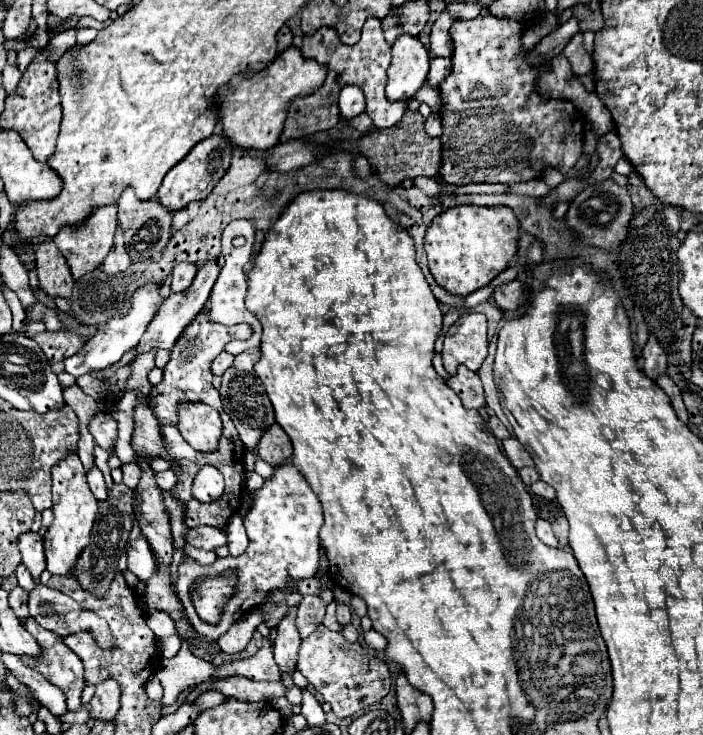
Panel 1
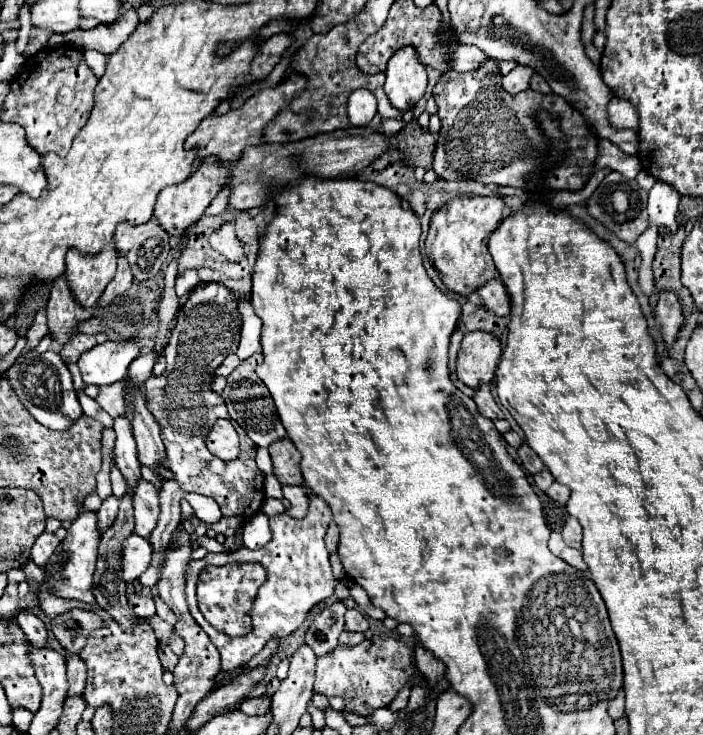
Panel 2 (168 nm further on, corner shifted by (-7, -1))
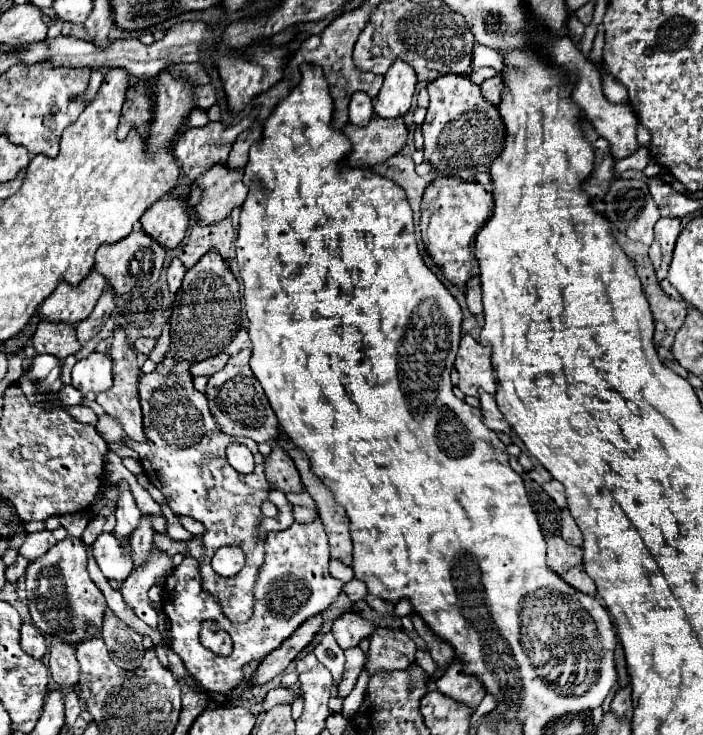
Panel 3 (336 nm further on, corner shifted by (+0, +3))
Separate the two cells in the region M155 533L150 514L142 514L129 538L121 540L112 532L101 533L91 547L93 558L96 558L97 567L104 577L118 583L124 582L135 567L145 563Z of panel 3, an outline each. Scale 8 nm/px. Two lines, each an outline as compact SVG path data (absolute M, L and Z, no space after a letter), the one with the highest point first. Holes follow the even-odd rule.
M142 514L139 524L132 531L129 540L132 542L134 568L145 563L148 551L151 550L154 534L157 533L152 526L150 514Z
M112 532L101 533L96 538L91 545L93 558L96 558L97 567L106 579L122 583L135 569L131 545L129 538L117 539Z

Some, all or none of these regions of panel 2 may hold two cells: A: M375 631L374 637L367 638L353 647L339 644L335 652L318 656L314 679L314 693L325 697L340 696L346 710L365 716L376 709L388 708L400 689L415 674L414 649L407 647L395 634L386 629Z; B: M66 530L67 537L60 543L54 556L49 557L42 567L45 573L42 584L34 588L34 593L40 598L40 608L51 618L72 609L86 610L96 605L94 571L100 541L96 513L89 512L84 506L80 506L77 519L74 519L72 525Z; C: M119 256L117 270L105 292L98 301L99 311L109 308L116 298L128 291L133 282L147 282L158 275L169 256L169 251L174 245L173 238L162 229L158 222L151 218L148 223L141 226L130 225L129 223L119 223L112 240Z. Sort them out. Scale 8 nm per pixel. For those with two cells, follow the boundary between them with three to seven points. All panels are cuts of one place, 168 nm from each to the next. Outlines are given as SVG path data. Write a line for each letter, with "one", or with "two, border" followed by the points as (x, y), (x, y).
A: one
B: two, border (38, 594), (45, 587), (55, 595), (76, 599), (89, 607)
C: two, border (119, 256), (123, 256), (126, 259), (134, 281)

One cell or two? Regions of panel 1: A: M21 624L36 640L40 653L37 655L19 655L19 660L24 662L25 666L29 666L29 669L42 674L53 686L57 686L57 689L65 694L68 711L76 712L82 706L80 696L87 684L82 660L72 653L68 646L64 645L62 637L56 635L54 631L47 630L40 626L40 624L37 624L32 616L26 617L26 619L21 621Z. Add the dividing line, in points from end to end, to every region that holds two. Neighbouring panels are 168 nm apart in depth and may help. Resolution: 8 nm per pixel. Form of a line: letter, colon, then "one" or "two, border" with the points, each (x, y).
A: one

